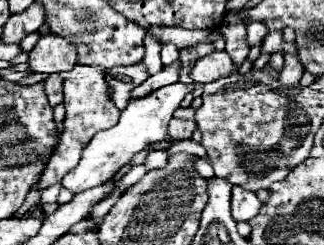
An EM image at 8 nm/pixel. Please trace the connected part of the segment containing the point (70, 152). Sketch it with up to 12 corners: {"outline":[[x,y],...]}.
{"outline":[[101,68],[63,72],[63,134],[39,190],[59,184],[81,150],[121,114]]}

